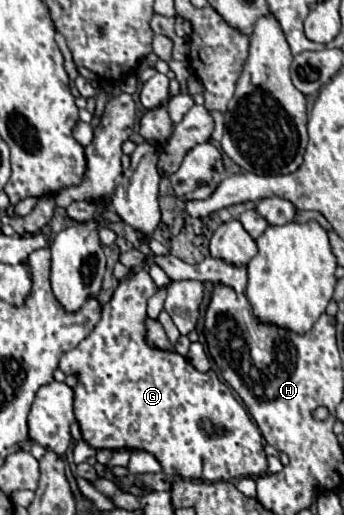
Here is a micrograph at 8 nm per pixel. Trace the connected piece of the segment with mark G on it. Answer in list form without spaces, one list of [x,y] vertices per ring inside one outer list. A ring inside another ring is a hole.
[[[137,270],[137,272],[131,272],[127,274],[117,290],[113,292],[111,300],[107,304],[103,304],[101,308],[101,320],[97,322],[97,326],[93,328],[93,332],[81,340],[81,344],[69,352],[63,354],[61,362],[59,362],[59,368],[63,372],[77,372],[79,376],[79,384],[75,388],[75,418],[81,426],[81,434],[83,434],[83,440],[93,446],[95,450],[101,450],[101,448],[107,448],[107,450],[145,450],[149,452],[151,456],[155,456],[163,468],[163,472],[167,476],[171,476],[171,470],[175,474],[179,474],[181,478],[187,478],[187,480],[209,480],[209,482],[215,482],[215,480],[233,480],[233,478],[243,478],[243,476],[261,476],[267,472],[267,458],[265,458],[265,452],[263,452],[263,436],[259,432],[259,428],[251,422],[251,416],[249,412],[245,410],[243,404],[239,404],[233,396],[233,392],[229,390],[227,384],[223,384],[217,374],[213,370],[207,370],[207,372],[197,372],[193,368],[193,364],[183,358],[181,354],[177,352],[165,352],[165,350],[159,350],[155,346],[149,346],[145,344],[147,340],[147,326],[145,326],[145,320],[147,320],[147,300],[157,292],[157,286],[153,282],[153,278],[149,276],[147,270]]]

